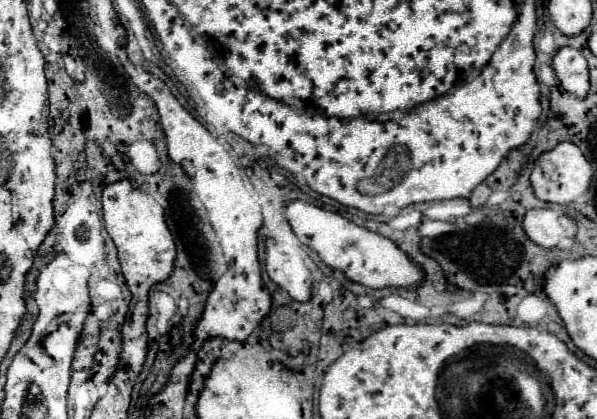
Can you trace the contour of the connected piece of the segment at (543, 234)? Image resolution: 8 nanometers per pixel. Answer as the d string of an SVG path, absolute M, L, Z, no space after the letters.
M532 209L526 213L522 225L526 235L542 247L556 247L560 239L572 239L578 231L574 219L554 209Z

